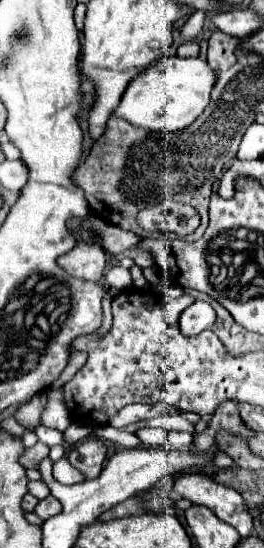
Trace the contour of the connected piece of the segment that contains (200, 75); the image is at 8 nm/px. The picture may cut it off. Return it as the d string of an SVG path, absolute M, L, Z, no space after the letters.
M178 56L160 58L158 64L152 64L128 84L120 104L112 114L144 130L178 132L190 126L204 112L210 100L212 86L214 86L214 72L204 60L178 58Z

